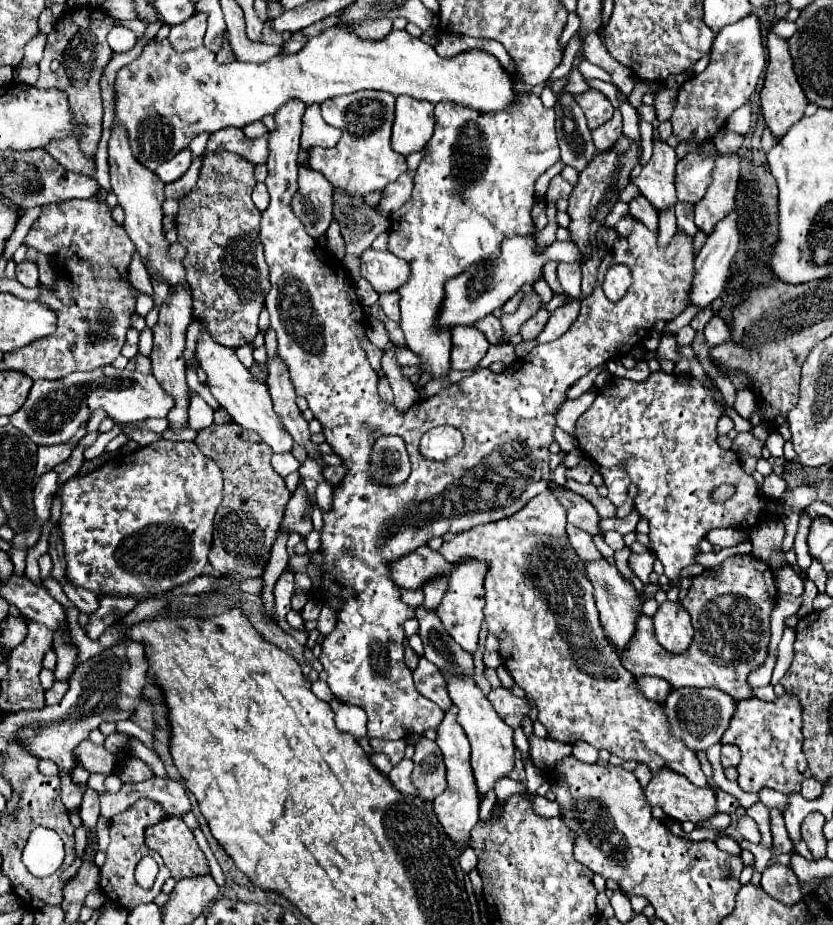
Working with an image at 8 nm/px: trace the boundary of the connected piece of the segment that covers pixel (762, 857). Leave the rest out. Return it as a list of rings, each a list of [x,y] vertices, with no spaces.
[[[741,840],[738,844],[741,848],[747,848],[747,850],[753,852],[753,856],[755,856],[755,870],[757,872],[765,872],[767,864],[771,860],[771,848],[765,848],[763,844],[751,844],[747,840]]]

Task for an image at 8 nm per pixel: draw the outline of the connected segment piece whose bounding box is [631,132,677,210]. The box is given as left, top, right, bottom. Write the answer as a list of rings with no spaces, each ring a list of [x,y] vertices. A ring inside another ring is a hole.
[[[655,132],[653,138],[653,156],[643,166],[641,174],[637,178],[631,178],[631,182],[641,190],[641,194],[657,208],[665,210],[669,206],[675,206],[675,148],[671,148],[667,142],[659,138],[659,132]]]

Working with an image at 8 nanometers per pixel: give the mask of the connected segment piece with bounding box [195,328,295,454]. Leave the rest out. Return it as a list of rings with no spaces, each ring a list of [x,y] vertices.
[[[203,328],[201,336],[197,340],[197,350],[195,352],[197,352],[197,358],[199,358],[199,366],[207,372],[207,386],[211,388],[211,394],[229,412],[231,420],[237,422],[241,428],[259,434],[261,440],[265,444],[269,444],[273,452],[277,452],[277,454],[291,452],[295,442],[291,440],[291,434],[283,428],[283,422],[279,420],[279,416],[275,416],[267,386],[263,386],[263,384],[259,384],[251,378],[247,368],[237,360],[235,350],[233,348],[223,348],[221,344],[213,342],[211,336],[207,334],[207,330]]]

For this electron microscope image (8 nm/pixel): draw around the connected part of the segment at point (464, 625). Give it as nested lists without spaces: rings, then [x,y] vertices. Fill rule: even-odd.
[[[463,560],[455,564],[449,576],[449,588],[437,608],[437,616],[441,618],[445,630],[453,636],[453,640],[461,648],[465,648],[471,654],[477,650],[477,636],[479,636],[479,628],[483,622],[483,608],[485,608],[483,576],[485,574],[487,574],[485,560]]]

